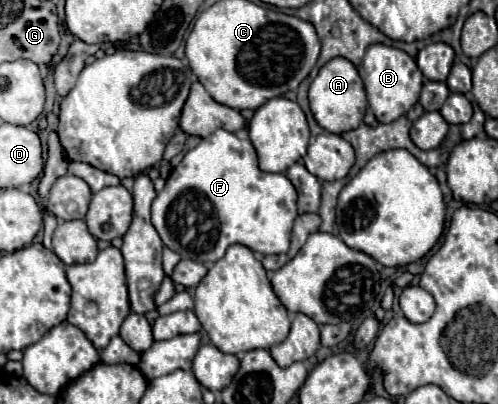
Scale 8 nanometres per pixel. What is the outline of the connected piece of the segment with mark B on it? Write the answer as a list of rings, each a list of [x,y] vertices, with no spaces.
[[[374,43],[366,49],[366,55],[360,67],[360,77],[366,87],[370,109],[374,111],[380,123],[392,123],[400,115],[408,113],[408,109],[418,101],[420,89],[424,83],[424,75],[418,71],[416,61],[406,51],[388,47],[384,43]]]

